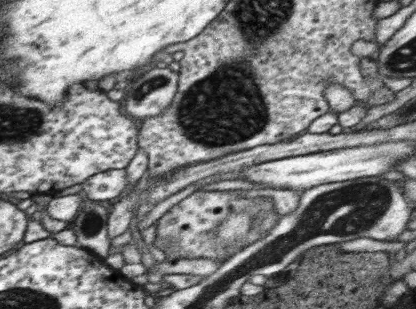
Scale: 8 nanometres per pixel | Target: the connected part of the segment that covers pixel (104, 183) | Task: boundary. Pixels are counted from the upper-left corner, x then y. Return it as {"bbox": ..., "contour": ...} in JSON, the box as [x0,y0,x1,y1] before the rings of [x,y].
{"bbox":[81,168,127,202],"contour":[[[125,168],[101,171],[85,179],[81,185],[87,198],[98,202],[107,201],[119,197],[125,191],[127,171]]]}

